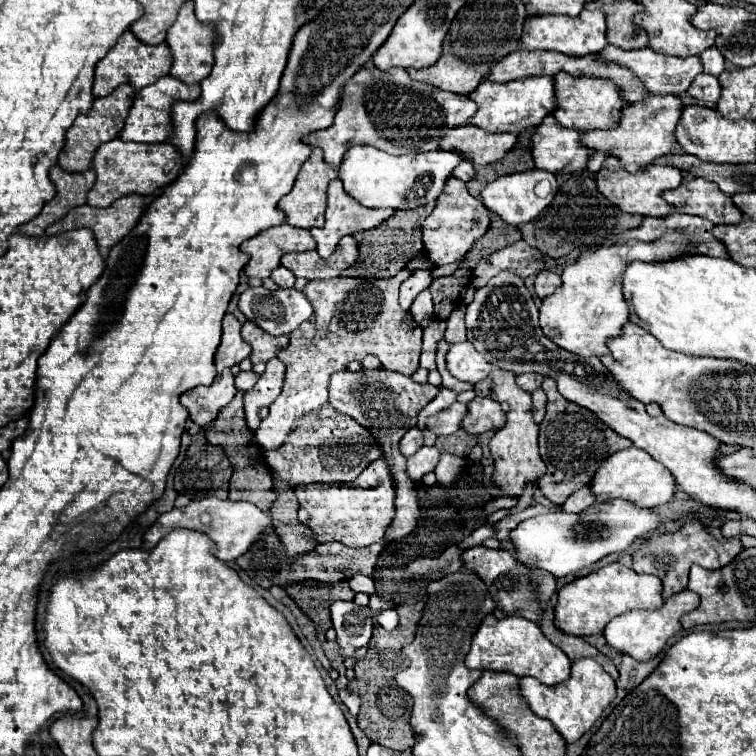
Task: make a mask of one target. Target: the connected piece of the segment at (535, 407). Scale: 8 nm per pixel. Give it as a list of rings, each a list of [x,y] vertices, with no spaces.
[[[536,390],[532,394],[532,412],[534,412],[534,422],[540,424],[546,412],[546,394],[542,390]]]

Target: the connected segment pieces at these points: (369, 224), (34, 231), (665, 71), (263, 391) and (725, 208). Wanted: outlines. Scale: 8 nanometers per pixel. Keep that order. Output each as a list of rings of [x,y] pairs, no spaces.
[[[340,180],[330,182],[328,186],[328,210],[326,210],[326,226],[324,228],[312,228],[312,236],[318,244],[316,252],[322,258],[328,258],[334,248],[338,246],[342,236],[352,236],[362,230],[372,230],[380,226],[386,218],[390,218],[394,210],[380,208],[364,208],[354,198],[350,198]]]
[[[54,166],[50,170],[50,180],[56,184],[58,194],[42,208],[42,212],[34,220],[20,226],[20,232],[26,236],[42,236],[44,230],[56,220],[64,218],[70,208],[86,204],[86,194],[94,186],[96,172],[66,172],[60,166]]]
[[[608,46],[604,48],[600,54],[600,60],[604,62],[616,62],[620,66],[630,68],[652,94],[684,94],[688,90],[688,86],[692,84],[692,80],[704,70],[702,62],[698,56],[688,56],[688,58],[676,58],[676,56],[664,56],[664,54],[656,54],[650,48],[642,48],[642,50],[620,50],[616,46]]]
[[[272,358],[266,364],[266,372],[258,378],[256,386],[244,394],[244,408],[246,408],[246,422],[250,430],[256,430],[260,424],[258,410],[262,406],[270,406],[276,396],[280,394],[284,384],[284,364],[278,358]]]
[[[692,178],[676,190],[664,192],[662,198],[674,206],[676,212],[694,214],[710,220],[712,224],[736,224],[744,218],[732,198],[720,194],[720,190],[710,182],[704,182],[704,178]]]

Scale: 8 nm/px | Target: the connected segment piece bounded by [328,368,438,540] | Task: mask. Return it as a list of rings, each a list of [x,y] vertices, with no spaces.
[[[386,368],[358,370],[358,372],[340,370],[330,380],[330,400],[328,402],[334,406],[336,412],[356,418],[356,422],[360,426],[364,426],[372,432],[374,440],[382,448],[384,460],[390,466],[390,474],[392,474],[394,488],[396,488],[396,502],[394,502],[396,516],[386,530],[386,540],[404,538],[406,534],[410,534],[414,530],[414,526],[418,522],[420,508],[418,508],[418,500],[416,500],[416,486],[406,474],[406,458],[400,454],[398,442],[410,428],[414,428],[418,424],[418,412],[430,400],[434,400],[436,394],[438,394],[438,386],[418,384],[408,376],[386,370]]]

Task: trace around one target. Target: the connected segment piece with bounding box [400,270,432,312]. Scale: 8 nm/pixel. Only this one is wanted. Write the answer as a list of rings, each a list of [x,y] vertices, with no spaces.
[[[416,270],[402,286],[400,286],[400,306],[408,312],[410,304],[414,302],[414,298],[426,288],[430,286],[432,274],[428,270]]]

